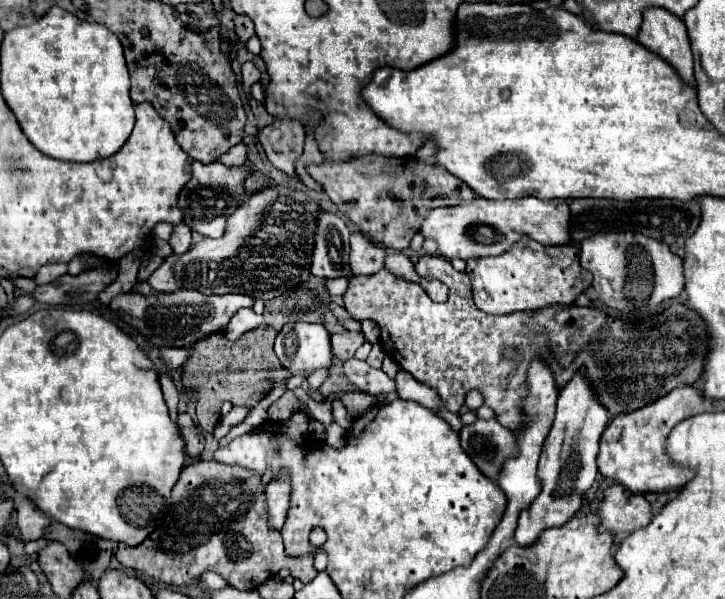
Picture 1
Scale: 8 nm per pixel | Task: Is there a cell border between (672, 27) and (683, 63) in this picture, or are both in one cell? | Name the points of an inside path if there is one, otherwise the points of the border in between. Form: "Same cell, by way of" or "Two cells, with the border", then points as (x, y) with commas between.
Same cell, by way of (681, 38), (681, 54)

